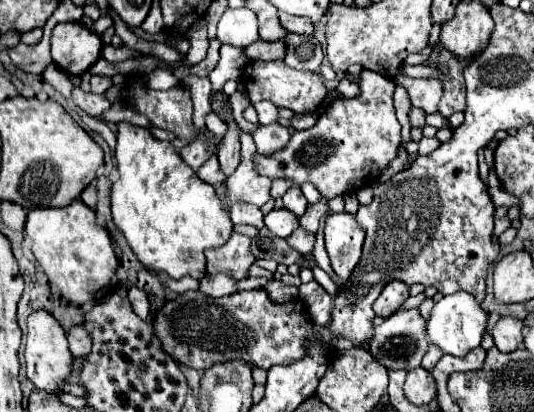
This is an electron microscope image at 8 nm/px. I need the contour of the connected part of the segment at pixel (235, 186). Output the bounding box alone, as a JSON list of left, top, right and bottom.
[226,126,272,206]

